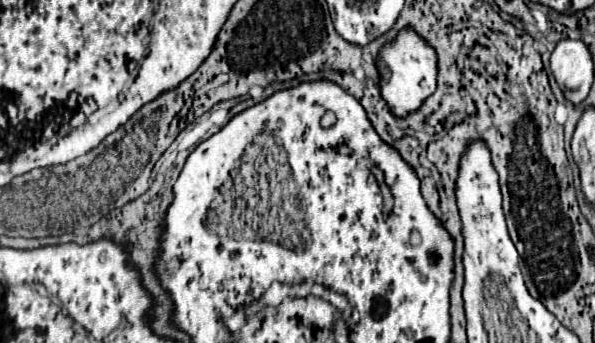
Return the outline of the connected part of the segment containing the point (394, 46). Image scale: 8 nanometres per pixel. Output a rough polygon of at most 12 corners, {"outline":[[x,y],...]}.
{"outline":[[405,29],[379,53],[381,95],[395,115],[437,83],[437,55]]}

